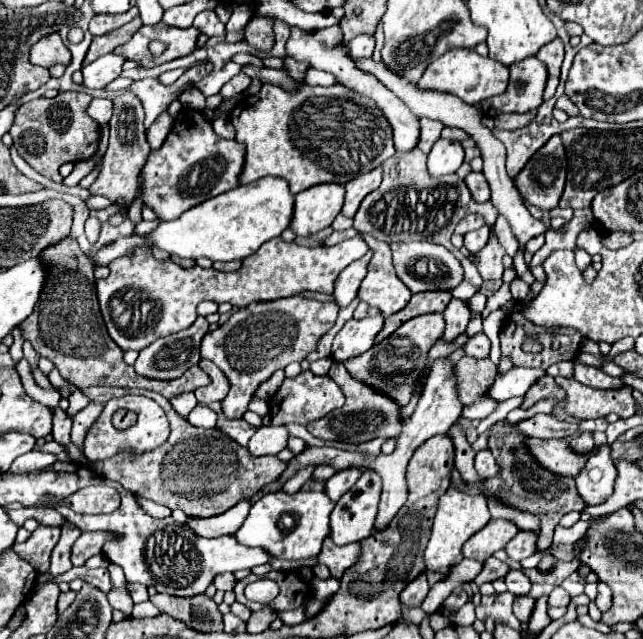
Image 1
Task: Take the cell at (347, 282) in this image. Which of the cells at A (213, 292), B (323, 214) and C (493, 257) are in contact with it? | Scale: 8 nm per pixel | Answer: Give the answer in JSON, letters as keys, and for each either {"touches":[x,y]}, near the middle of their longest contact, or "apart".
{"A":{"touches":[344,268]},"B":"apart","C":"apart"}

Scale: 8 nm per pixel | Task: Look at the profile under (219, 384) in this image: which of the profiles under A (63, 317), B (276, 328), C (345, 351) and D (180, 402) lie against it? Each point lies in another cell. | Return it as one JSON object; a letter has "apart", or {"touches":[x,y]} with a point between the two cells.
{"A":{"touches":[207,376]},"B":{"touches":[222,373]},"C":"apart","D":{"touches":[196,397]}}

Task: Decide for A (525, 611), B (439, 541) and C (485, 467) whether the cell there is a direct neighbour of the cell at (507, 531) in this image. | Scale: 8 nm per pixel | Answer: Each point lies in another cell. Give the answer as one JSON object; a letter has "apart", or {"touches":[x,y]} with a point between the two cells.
{"A":"apart","B":{"touches":[471,537]},"C":"apart"}

